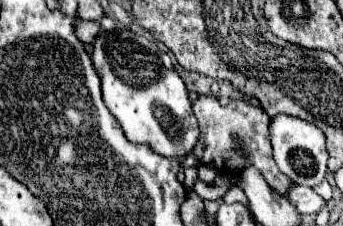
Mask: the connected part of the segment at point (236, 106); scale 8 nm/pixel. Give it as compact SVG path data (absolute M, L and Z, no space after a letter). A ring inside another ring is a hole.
M201 95L193 103L193 113L199 121L199 141L195 143L193 155L203 165L211 165L221 171L241 171L243 159L235 153L235 147L241 143L243 149L249 153L249 161L263 173L265 181L271 185L273 191L285 195L293 181L289 181L283 173L279 173L273 155L271 155L271 141L269 141L269 117L267 117L267 131L265 131L265 111L255 105L247 105L241 101L231 101L227 107L221 107L213 95Z

